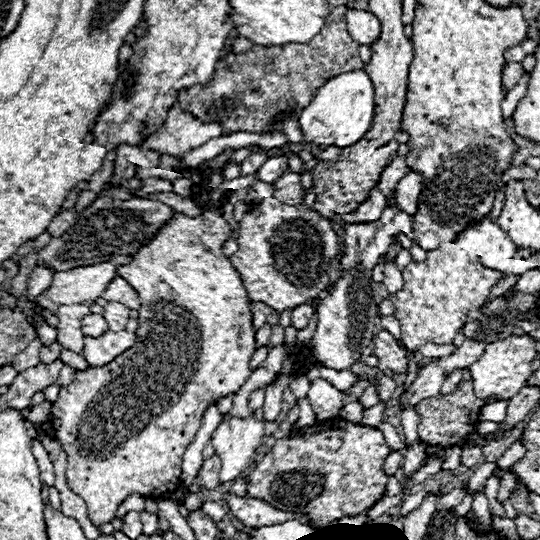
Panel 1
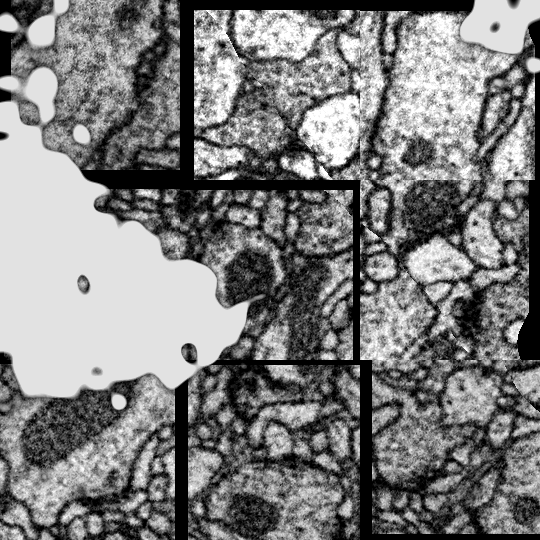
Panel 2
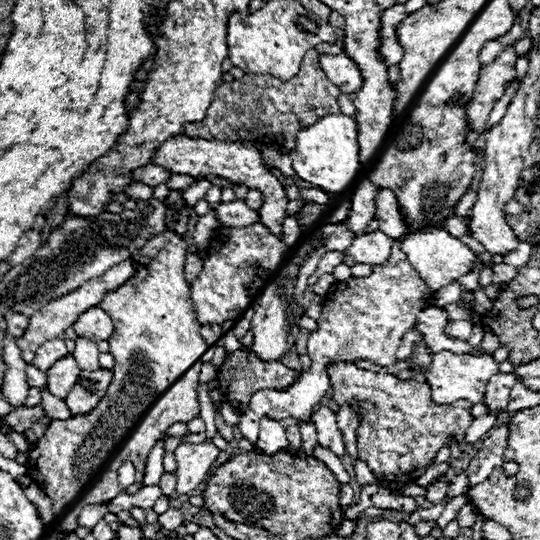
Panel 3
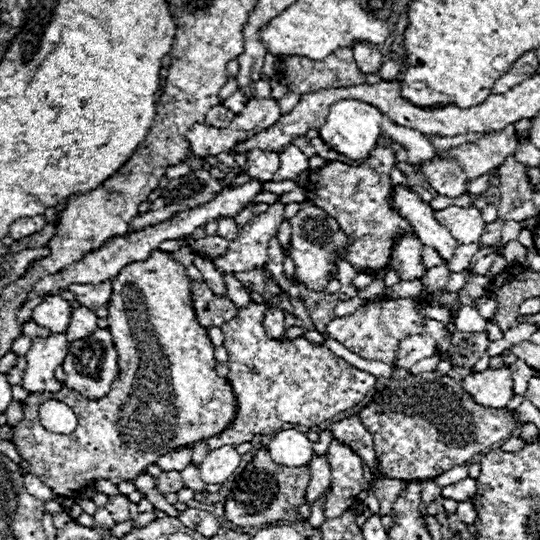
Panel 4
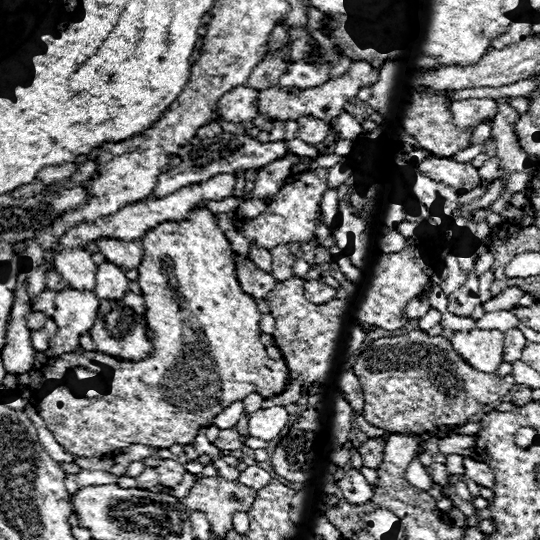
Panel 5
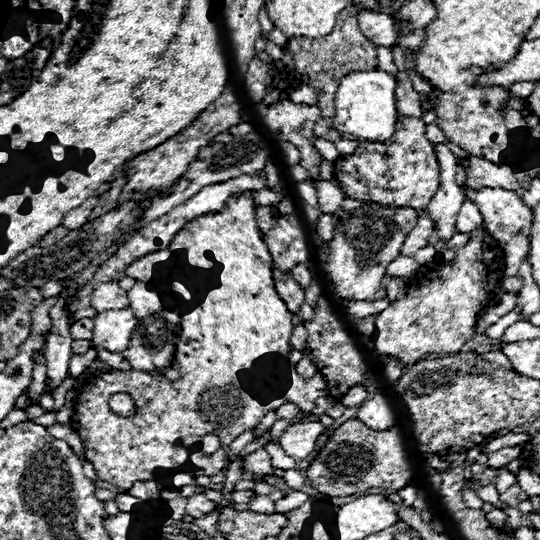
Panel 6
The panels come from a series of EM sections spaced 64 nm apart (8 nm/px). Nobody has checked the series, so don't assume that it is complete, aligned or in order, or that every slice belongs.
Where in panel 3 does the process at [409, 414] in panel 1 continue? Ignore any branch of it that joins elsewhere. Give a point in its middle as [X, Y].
[363, 474]

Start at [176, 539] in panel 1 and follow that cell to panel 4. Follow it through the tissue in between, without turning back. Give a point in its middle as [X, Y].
[119, 505]

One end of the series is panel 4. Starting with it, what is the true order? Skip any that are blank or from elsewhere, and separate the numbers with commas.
4, 5, 6, 3, 2, 1

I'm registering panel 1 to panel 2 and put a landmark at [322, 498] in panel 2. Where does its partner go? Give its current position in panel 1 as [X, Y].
[367, 455]

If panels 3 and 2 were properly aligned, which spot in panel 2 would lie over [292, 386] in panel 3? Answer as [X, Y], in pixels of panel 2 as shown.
[307, 404]

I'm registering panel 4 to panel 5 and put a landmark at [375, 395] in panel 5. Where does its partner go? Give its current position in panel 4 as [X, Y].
[383, 442]

